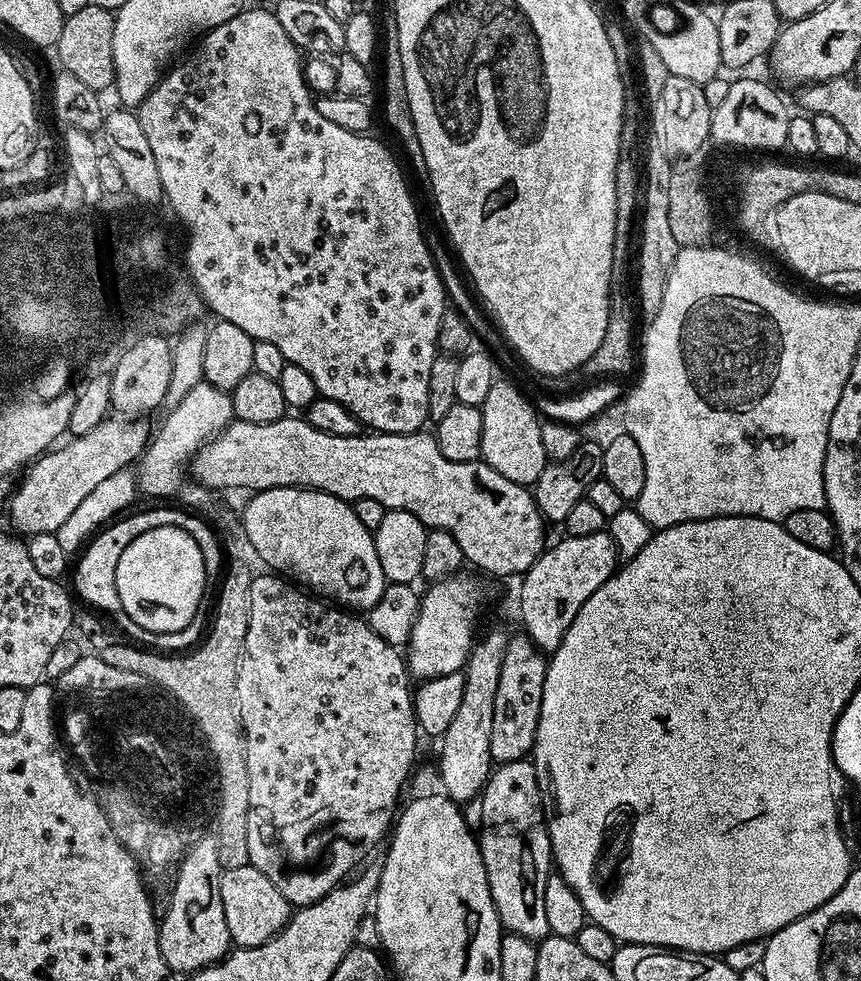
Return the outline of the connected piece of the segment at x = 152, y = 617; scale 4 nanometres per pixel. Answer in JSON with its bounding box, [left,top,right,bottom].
[120,528,204,628]

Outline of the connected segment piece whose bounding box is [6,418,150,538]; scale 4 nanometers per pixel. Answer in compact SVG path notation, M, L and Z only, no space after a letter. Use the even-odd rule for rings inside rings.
M104 419L89 433L72 436L65 448L57 447L55 450L49 450L32 461L30 467L23 473L24 481L21 484L19 481L15 485L6 509L6 515L12 519L11 527L21 537L27 538L47 532L56 533L62 526L62 522L66 522L66 518L74 514L76 507L98 485L106 482L110 474L125 471L144 455L150 439L147 419L116 419L120 420Z

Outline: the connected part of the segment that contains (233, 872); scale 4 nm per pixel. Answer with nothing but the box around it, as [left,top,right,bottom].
[220,864,290,948]

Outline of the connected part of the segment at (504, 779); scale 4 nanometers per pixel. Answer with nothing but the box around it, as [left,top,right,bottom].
[478,758,554,942]

